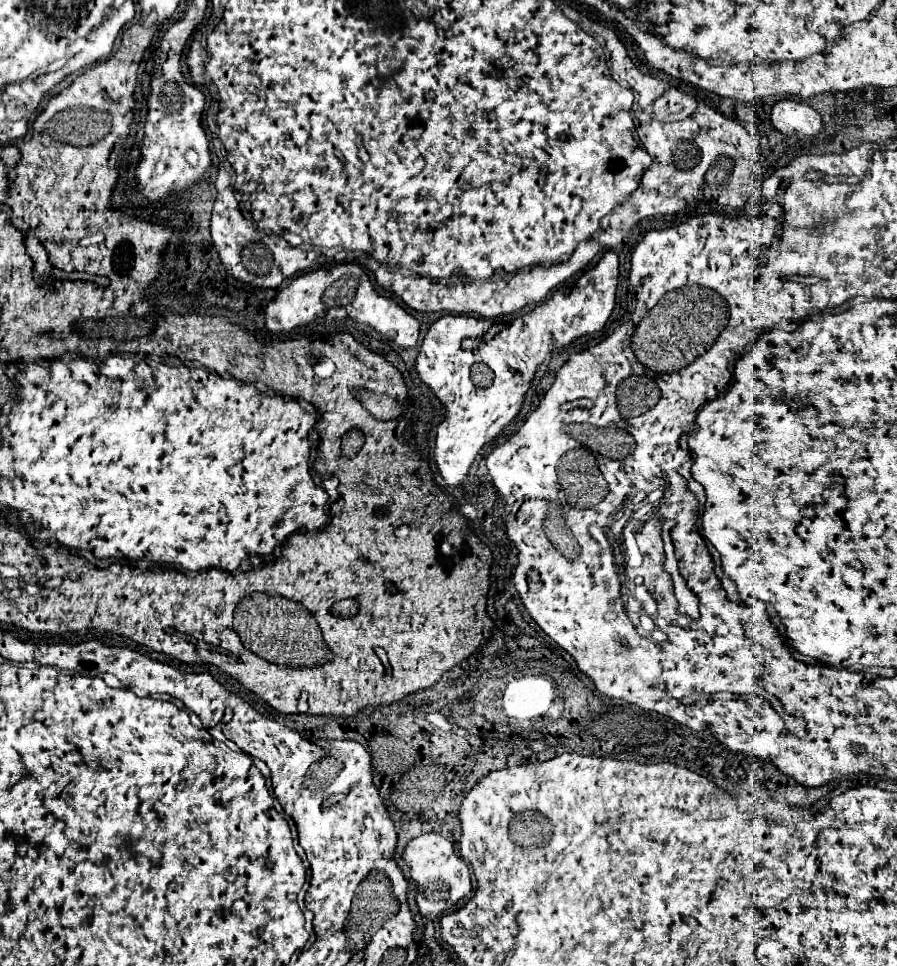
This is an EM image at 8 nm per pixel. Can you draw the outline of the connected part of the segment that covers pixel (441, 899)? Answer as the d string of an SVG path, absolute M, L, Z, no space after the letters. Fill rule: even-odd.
M436 833L418 835L402 851L402 859L410 867L410 877L416 883L416 903L418 911L424 919L434 919L444 911L452 909L462 897L466 897L472 889L470 871L466 863L454 853L454 847L448 839Z

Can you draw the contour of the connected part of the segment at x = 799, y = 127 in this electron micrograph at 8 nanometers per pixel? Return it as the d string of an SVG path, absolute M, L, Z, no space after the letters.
M782 99L772 107L772 125L784 135L812 137L820 131L822 119L810 105L794 99Z

